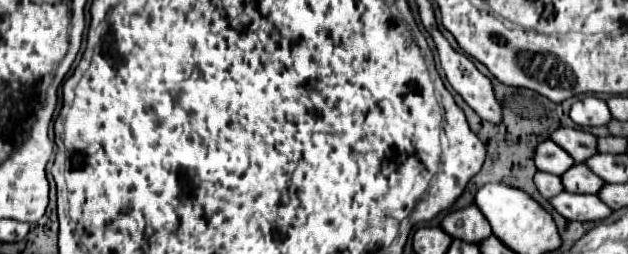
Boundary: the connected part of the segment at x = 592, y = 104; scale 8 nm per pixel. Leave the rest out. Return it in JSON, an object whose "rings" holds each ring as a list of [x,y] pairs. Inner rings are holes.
{"rings":[[[590,94],[576,100],[570,106],[568,114],[578,126],[602,126],[612,118],[606,102],[598,96],[590,96]]]}

